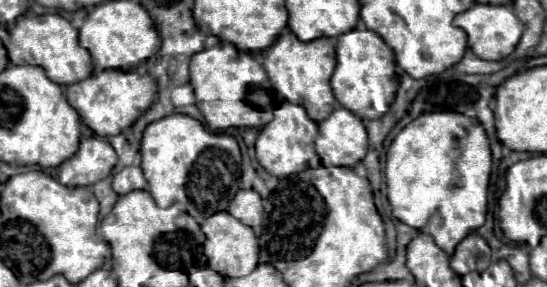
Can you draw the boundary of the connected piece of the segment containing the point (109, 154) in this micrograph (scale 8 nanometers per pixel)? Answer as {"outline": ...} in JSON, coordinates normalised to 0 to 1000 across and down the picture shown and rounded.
{"outline":[[[157,477],[146,519],[110,575],[106,631],[124,652],[157,652],[194,624],[205,603],[216,547],[197,491]]]}

